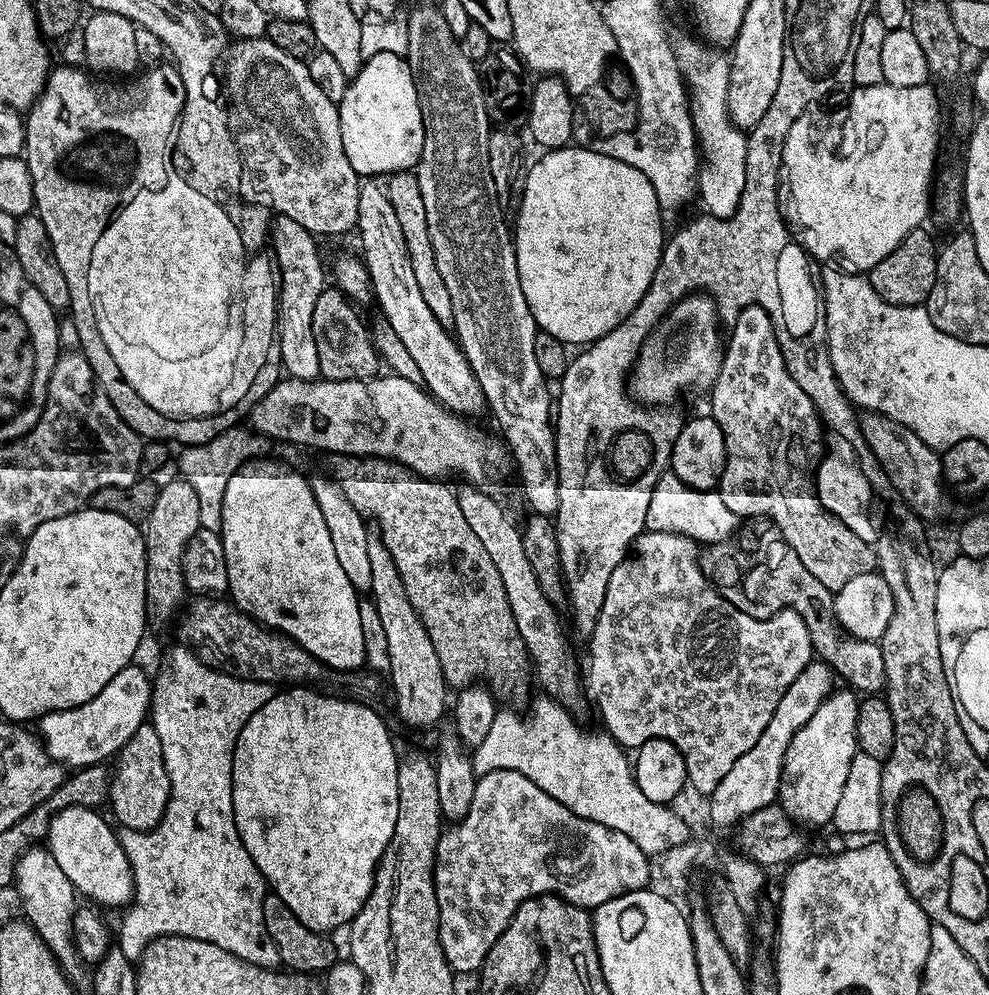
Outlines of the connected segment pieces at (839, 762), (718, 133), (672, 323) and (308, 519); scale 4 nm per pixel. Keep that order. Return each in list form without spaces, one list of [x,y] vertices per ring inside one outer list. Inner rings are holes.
[[[833,691],[832,695],[827,696],[822,702],[822,706],[818,706],[818,710],[814,710],[810,722],[806,722],[806,726],[802,726],[796,731],[784,755],[784,769],[780,771],[778,803],[784,813],[800,826],[809,824],[810,827],[816,828],[819,824],[831,825],[834,810],[842,798],[842,789],[846,786],[846,774],[850,774],[850,762],[858,751],[856,743],[858,696],[855,691],[843,691]]]
[[[684,36],[674,44],[676,65],[688,89],[692,125],[698,141],[698,200],[700,196],[704,203],[703,211],[707,215],[730,218],[738,210],[738,202],[746,186],[748,136],[728,117],[729,57],[720,53],[723,51],[701,43]]]
[[[689,294],[681,298],[657,322],[636,355],[631,376],[636,380],[639,399],[656,406],[668,406],[672,404],[669,397],[684,385],[694,384],[711,390],[724,360],[724,352],[720,349],[719,323],[716,301],[711,296]]]
[[[272,458],[244,463],[226,484],[219,533],[226,554],[228,594],[241,612],[260,621],[265,628],[295,640],[301,648],[337,672],[351,672],[365,667],[359,618],[361,597],[334,555],[330,530],[326,530],[322,510],[318,510],[318,502],[306,476],[299,476],[284,464],[275,464]]]

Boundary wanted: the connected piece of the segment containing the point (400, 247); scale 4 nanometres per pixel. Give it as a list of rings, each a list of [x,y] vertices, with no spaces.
[[[368,178],[360,185],[355,231],[360,232],[358,252],[370,274],[375,303],[380,303],[379,315],[391,326],[394,334],[398,334],[406,348],[412,348],[412,340],[420,340],[424,332],[436,336],[436,340],[444,340],[449,331],[434,318],[434,312],[422,299],[422,290],[418,290],[418,278],[414,278],[414,269],[410,267],[406,238],[398,227],[398,214],[394,214],[394,206],[390,206],[387,191],[376,184],[379,183],[375,179]]]

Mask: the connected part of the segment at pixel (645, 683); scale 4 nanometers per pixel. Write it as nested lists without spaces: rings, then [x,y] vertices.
[[[661,530],[641,532],[632,544],[628,556],[616,567],[614,574],[610,574],[610,586],[606,586],[606,602],[602,602],[602,614],[598,614],[598,622],[592,631],[590,643],[592,645],[588,648],[589,660],[584,684],[587,695],[592,695],[592,700],[604,719],[603,727],[608,735],[625,750],[638,749],[648,740],[670,741],[686,762],[687,783],[692,790],[701,794],[712,793],[718,782],[726,778],[730,766],[734,766],[734,762],[738,762],[738,758],[742,758],[742,754],[746,754],[746,750],[750,750],[750,746],[754,746],[754,742],[762,738],[766,726],[770,726],[770,718],[774,718],[774,710],[778,710],[778,702],[782,702],[786,694],[784,684],[790,687],[788,680],[794,682],[794,678],[798,678],[805,666],[814,660],[810,631],[794,609],[784,608],[768,620],[759,620],[743,613],[717,591],[705,576],[698,563],[698,544],[688,536]]]

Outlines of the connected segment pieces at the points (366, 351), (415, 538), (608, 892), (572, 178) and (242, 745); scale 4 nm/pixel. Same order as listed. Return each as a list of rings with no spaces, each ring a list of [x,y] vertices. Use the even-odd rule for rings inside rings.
[[[335,286],[325,287],[324,292],[314,302],[314,346],[318,346],[318,366],[320,376],[325,380],[370,380],[381,371],[382,361],[376,354],[376,347],[372,344],[372,334],[369,325],[360,321],[360,316],[353,303]]]
[[[337,455],[332,464],[331,479],[339,484],[342,494],[350,500],[350,506],[354,506],[361,514],[370,515],[376,519],[376,524],[380,527],[378,532],[379,539],[383,540],[394,566],[398,568],[398,574],[402,578],[402,586],[406,586],[406,598],[410,598],[410,606],[418,614],[422,626],[426,626],[426,634],[430,634],[430,642],[434,642],[434,650],[438,650],[438,658],[442,662],[442,674],[444,675],[445,685],[459,690],[465,686],[475,685],[477,682],[483,682],[490,686],[491,691],[497,697],[503,696],[524,696],[528,692],[528,678],[530,682],[530,659],[528,651],[524,648],[524,642],[519,636],[518,626],[515,625],[514,614],[510,610],[510,604],[507,601],[505,587],[499,578],[498,569],[490,560],[490,555],[486,554],[486,548],[474,536],[474,531],[470,530],[469,523],[462,516],[459,510],[459,504],[456,501],[456,492],[448,489],[447,483],[441,482],[436,478],[418,476],[408,467],[396,463],[390,459],[381,459],[379,456],[346,456]]]
[[[518,770],[485,772],[477,779],[474,802],[470,802],[470,810],[458,821],[458,827],[445,827],[436,842],[434,879],[436,901],[438,902],[438,922],[440,923],[440,945],[448,960],[448,966],[457,973],[472,971],[475,973],[483,965],[488,953],[495,949],[496,939],[508,928],[512,916],[516,913],[516,907],[523,900],[529,900],[532,896],[547,896],[549,894],[560,896],[568,904],[577,904],[585,910],[594,910],[606,903],[607,900],[613,900],[615,896],[621,896],[627,892],[637,892],[640,888],[648,888],[649,877],[650,857],[648,853],[638,846],[634,846],[634,842],[630,838],[626,838],[626,834],[622,834],[618,830],[610,830],[610,826],[602,826],[593,820],[575,816],[569,808],[562,806],[562,802],[558,802],[553,796],[546,794],[546,790],[542,790],[534,782],[530,782],[530,778],[526,778],[526,774],[518,774]]]
[[[595,147],[554,148],[543,153],[544,157],[536,165],[527,169],[528,177],[522,194],[520,211],[514,217],[514,243],[516,261],[518,262],[518,278],[522,282],[522,294],[526,294],[526,306],[530,306],[530,314],[534,314],[534,322],[539,331],[553,335],[565,346],[587,346],[598,338],[610,334],[610,330],[618,327],[632,311],[642,302],[646,290],[650,290],[650,282],[658,270],[658,262],[664,253],[666,231],[658,198],[654,194],[654,186],[650,186],[650,178],[642,174],[642,170],[634,170],[634,166],[626,166],[626,162],[618,162],[618,158],[610,158],[606,154],[598,154]]]
[[[292,686],[289,692],[277,691],[275,696],[257,713],[250,717],[242,726],[240,736],[237,738],[234,758],[232,759],[232,805],[234,818],[240,840],[246,846],[250,858],[264,875],[267,887],[308,928],[315,932],[331,933],[331,928],[343,929],[351,925],[352,919],[364,908],[364,899],[370,894],[372,884],[376,880],[376,867],[380,865],[382,854],[394,834],[394,826],[398,822],[398,766],[400,760],[396,756],[396,748],[392,745],[392,736],[384,725],[384,720],[372,708],[356,698],[343,700],[340,696],[323,696],[320,692],[311,692],[308,686]]]

